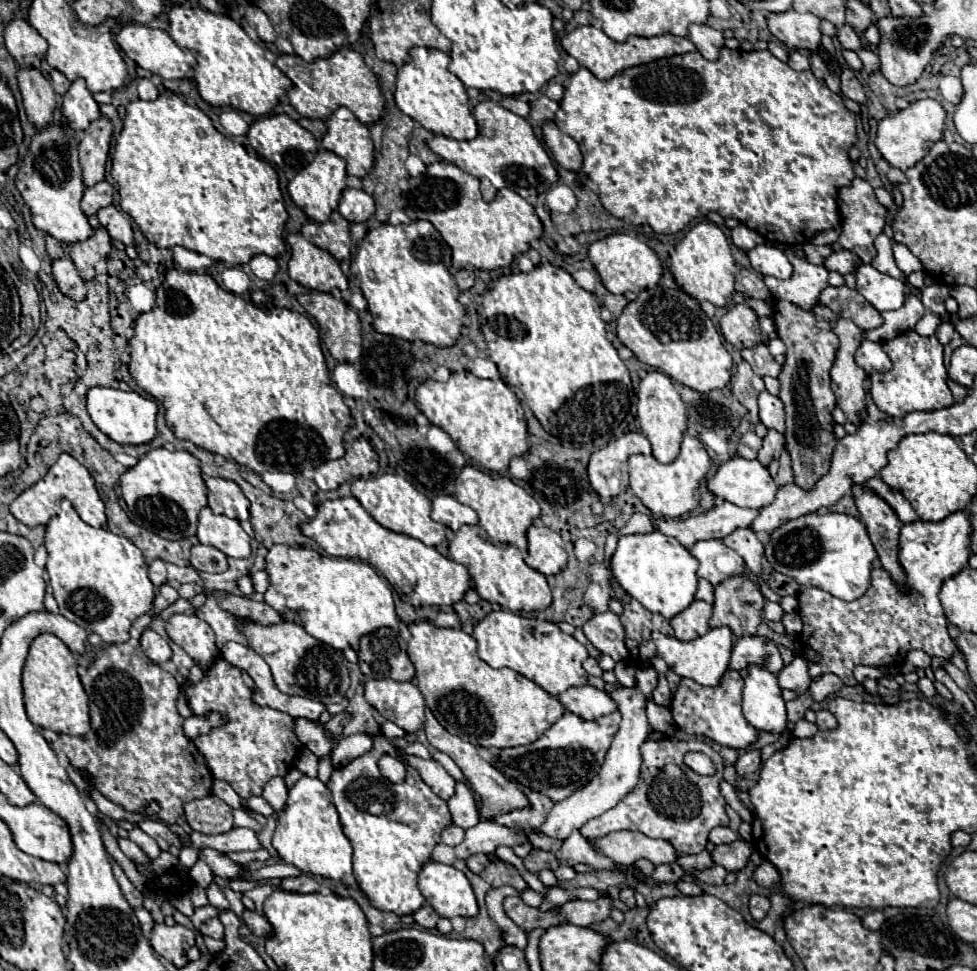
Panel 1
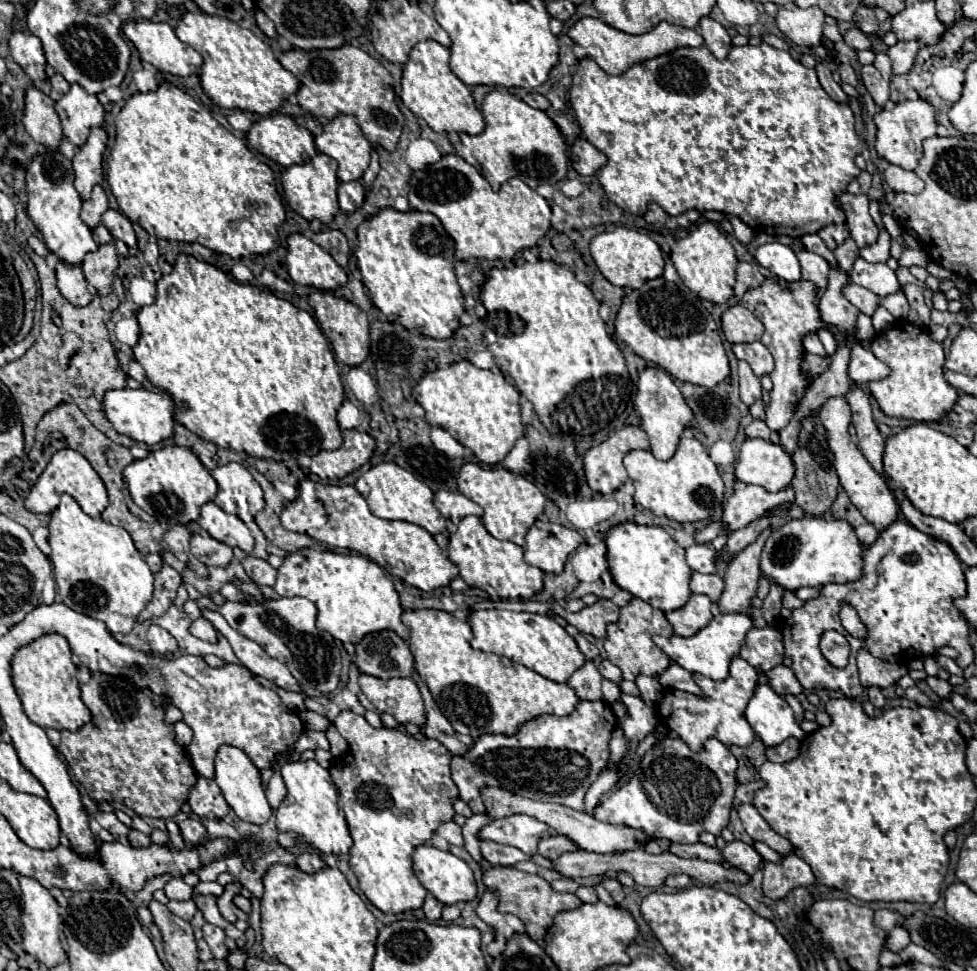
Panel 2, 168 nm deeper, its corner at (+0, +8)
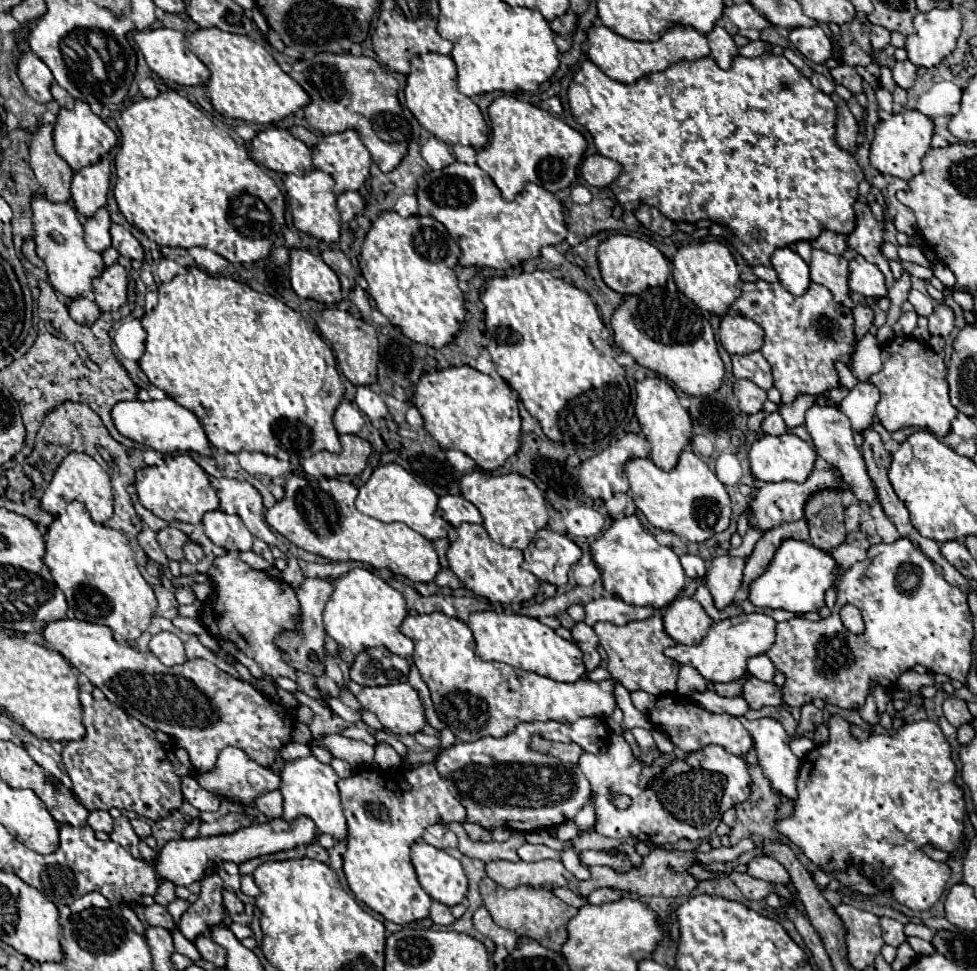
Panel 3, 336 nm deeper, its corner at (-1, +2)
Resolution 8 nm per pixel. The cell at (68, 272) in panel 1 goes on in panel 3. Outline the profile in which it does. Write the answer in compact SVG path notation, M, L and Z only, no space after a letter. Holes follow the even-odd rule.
M84 296L82 298L72 298L68 302L68 312L80 324L92 324L100 316L98 304L90 298L84 298Z

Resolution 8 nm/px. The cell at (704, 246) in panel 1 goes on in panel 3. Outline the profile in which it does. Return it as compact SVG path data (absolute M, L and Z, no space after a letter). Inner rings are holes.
M702 242L696 246L682 246L678 248L676 256L672 258L672 276L676 286L686 298L690 298L698 308L722 316L732 302L740 296L742 280L734 256L728 246L720 242Z

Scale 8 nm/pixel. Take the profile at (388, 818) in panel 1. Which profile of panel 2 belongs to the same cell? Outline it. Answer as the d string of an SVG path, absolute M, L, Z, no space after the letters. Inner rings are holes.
M341 712L335 718L337 732L349 742L349 754L335 768L335 786L341 796L353 846L349 850L349 866L357 878L361 892L369 902L385 914L401 914L407 910L417 910L423 906L427 890L421 886L411 870L411 852L431 840L439 824L455 816L453 800L459 798L459 790L451 780L449 762L451 752L437 740L417 740L407 732L397 728L373 728L363 716L353 712Z

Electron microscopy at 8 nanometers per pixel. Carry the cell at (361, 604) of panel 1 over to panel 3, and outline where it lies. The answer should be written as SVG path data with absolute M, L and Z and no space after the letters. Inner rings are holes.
M354 568L354 570L346 572L340 578L326 578L326 580L334 586L334 592L328 598L326 612L324 612L324 626L326 626L326 634L328 636L332 636L340 646L348 648L352 654L360 654L362 650L374 648L374 646L386 646L390 652L394 652L398 656L404 656L404 658L412 656L414 644L412 644L410 638L406 638L400 632L400 624L408 616L408 612L406 612L404 596L398 590L388 586L380 576L376 576L374 572L370 572L366 568Z

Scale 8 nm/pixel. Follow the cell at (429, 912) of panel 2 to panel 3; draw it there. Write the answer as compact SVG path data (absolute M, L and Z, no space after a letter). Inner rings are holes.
M432 902L432 908L430 908L430 918L434 924L442 924L442 926L450 926L454 922L454 916L450 912L448 906L440 904L440 902Z

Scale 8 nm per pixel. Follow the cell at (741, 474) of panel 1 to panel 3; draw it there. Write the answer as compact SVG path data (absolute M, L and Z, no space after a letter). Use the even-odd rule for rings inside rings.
M782 434L782 436L762 436L756 440L748 452L750 468L756 480L760 482L804 482L808 474L814 470L816 462L816 452L798 436L794 434Z

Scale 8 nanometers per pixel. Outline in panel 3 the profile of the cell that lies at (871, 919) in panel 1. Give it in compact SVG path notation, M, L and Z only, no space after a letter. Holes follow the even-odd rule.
M880 918L880 926L882 926L882 938L886 944L890 946L898 946L906 940L904 936L904 924L894 920L894 918Z

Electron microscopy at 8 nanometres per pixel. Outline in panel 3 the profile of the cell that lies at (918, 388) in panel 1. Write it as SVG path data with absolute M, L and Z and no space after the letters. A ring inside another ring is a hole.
M894 336L882 346L882 370L870 376L870 382L880 390L880 402L876 406L876 416L880 424L894 432L904 426L914 426L930 430L938 438L946 436L950 422L956 418L958 410L950 404L946 366L940 354L936 354L928 344L918 342L908 336Z

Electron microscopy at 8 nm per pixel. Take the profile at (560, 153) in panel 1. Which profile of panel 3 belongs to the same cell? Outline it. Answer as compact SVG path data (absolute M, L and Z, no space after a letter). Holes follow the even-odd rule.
M592 154L588 158L584 158L584 162L580 164L580 172L584 176L584 180L590 184L590 186L598 186L598 188L604 188L608 186L610 182L614 182L620 174L620 164L606 158L606 156L600 156L600 154Z

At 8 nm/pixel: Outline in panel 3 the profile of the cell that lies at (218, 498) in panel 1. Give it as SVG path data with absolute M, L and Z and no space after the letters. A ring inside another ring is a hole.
M210 478L220 498L220 512L238 514L252 536L264 540L268 546L276 544L276 536L264 522L264 506L260 492L250 484L234 478Z

